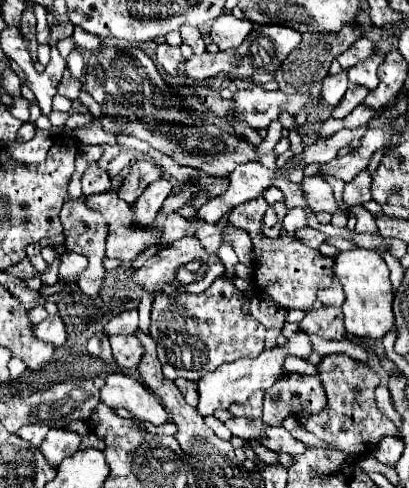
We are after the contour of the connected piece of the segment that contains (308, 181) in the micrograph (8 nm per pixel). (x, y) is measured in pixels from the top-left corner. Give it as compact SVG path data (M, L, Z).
M311 176L311 178L303 178L303 186L301 190L305 192L305 200L307 204L315 210L315 212L341 212L339 202L333 196L333 188L319 176Z

